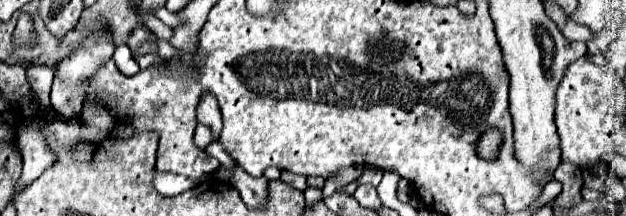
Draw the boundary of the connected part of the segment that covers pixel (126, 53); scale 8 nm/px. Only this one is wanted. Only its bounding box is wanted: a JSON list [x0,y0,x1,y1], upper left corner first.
[113,45,141,75]

